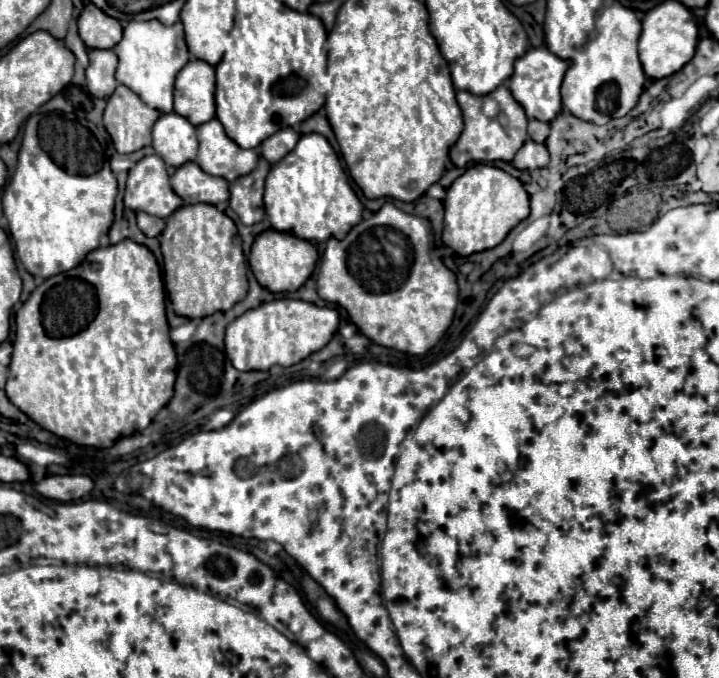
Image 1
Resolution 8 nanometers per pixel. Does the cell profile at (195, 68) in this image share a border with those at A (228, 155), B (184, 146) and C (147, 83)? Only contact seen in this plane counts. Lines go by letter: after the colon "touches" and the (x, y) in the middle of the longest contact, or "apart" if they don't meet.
A: touches (205, 122)
B: touches (184, 117)
C: touches (174, 82)

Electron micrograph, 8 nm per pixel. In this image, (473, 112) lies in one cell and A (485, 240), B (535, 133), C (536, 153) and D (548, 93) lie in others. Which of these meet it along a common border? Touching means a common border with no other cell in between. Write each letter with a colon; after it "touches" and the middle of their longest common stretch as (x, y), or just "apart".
A: touches (478, 161)
B: touches (526, 129)
C: touches (519, 149)
D: touches (517, 101)

